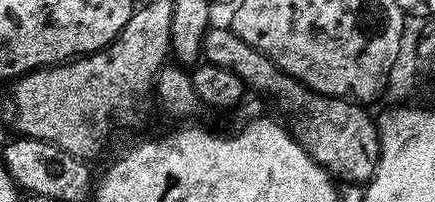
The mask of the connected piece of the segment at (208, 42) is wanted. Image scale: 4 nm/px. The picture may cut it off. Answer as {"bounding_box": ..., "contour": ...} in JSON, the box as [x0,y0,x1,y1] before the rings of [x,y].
{"bounding_box":[201,26,379,186],"contour":[[[218,26],[208,28],[203,39],[201,56],[206,63],[232,68],[243,79],[244,85],[251,87],[252,84],[257,91],[268,92],[269,95],[276,96],[280,106],[292,116],[290,127],[299,143],[303,145],[303,149],[322,168],[326,168],[332,177],[338,178],[340,181],[342,181],[341,179],[348,180],[351,184],[359,184],[358,186],[366,185],[367,181],[371,179],[371,175],[375,172],[375,164],[379,161],[379,129],[373,116],[363,109],[366,107],[362,103],[321,96],[317,92],[312,92],[310,88],[300,84],[292,76],[282,72],[269,56],[259,52],[253,46],[249,46],[249,42],[239,37],[238,31],[232,29],[230,32],[229,29],[218,28]]]}

